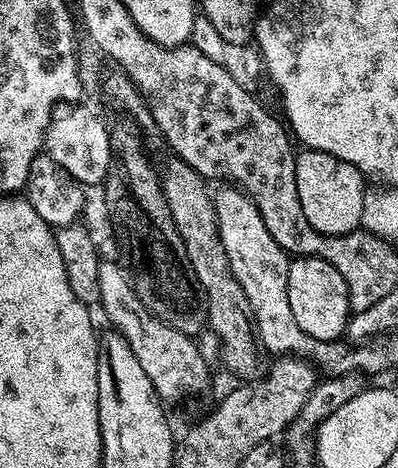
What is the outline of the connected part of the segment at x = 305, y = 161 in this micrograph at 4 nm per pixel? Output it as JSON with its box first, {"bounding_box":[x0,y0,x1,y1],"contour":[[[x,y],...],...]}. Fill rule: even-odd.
{"bounding_box":[295,148,368,235],"contour":[[[304,148],[301,151],[296,154],[295,183],[307,223],[324,235],[344,235],[359,229],[362,207],[368,193],[364,174],[356,165],[338,160],[336,156],[321,150]]]}

